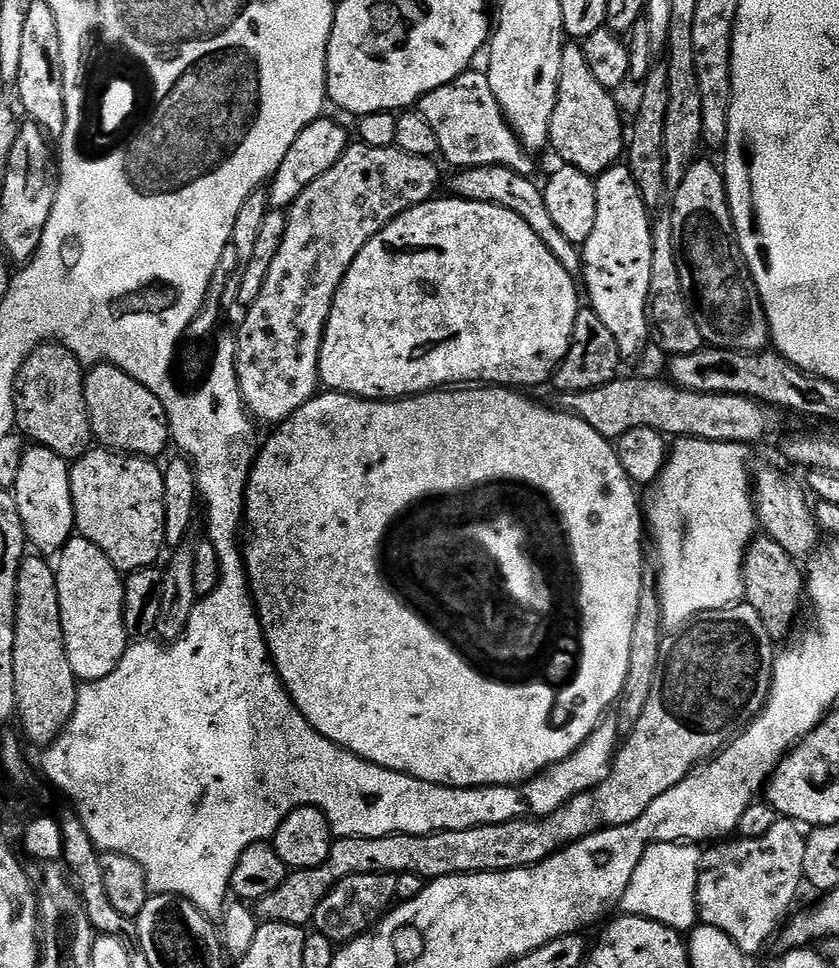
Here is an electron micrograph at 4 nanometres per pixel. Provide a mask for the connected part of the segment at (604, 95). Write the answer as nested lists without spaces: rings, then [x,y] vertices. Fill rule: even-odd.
[[[576,42],[565,43],[564,49],[562,50],[562,74],[558,78],[558,98],[556,99],[556,105],[554,106],[554,118],[551,119],[550,134],[549,134],[549,147],[551,151],[555,151],[563,160],[561,160],[567,167],[574,169],[580,169],[587,176],[597,177],[604,173],[607,169],[610,169],[616,163],[621,161],[623,154],[626,150],[626,128],[622,126],[622,120],[620,118],[620,108],[616,105],[616,100],[609,89],[602,86],[602,82],[598,82],[598,78],[594,78],[594,74],[590,74],[590,66],[586,62],[586,54],[584,53],[583,47]]]

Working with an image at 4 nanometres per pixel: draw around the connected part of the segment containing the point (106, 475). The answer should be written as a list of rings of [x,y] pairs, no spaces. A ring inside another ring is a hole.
[[[93,446],[82,458],[71,461],[68,473],[75,531],[98,546],[121,574],[153,567],[160,556],[160,547],[166,544],[163,467],[146,456]]]

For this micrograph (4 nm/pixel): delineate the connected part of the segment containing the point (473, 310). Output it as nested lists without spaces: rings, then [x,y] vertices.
[[[459,198],[440,199],[427,200],[424,204],[398,214],[398,218],[374,234],[374,238],[362,246],[358,258],[354,258],[346,278],[342,278],[338,286],[328,324],[324,327],[324,341],[320,351],[320,382],[325,389],[347,392],[362,400],[402,400],[441,386],[507,386],[513,390],[532,390],[528,388],[544,384],[547,380],[549,383],[555,377],[557,366],[570,350],[574,318],[578,318],[582,307],[577,277],[568,272],[566,266],[558,262],[558,258],[554,258],[546,242],[542,242],[542,238],[538,238],[538,234],[534,234],[534,230],[530,230],[530,226],[522,222],[518,214],[497,204]]]

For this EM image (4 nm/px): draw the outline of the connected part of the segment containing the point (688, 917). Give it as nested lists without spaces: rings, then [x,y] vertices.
[[[692,842],[650,845],[634,870],[634,878],[630,878],[630,886],[626,886],[619,911],[630,916],[649,916],[675,932],[691,933],[698,924],[696,887],[701,855],[701,849]]]

